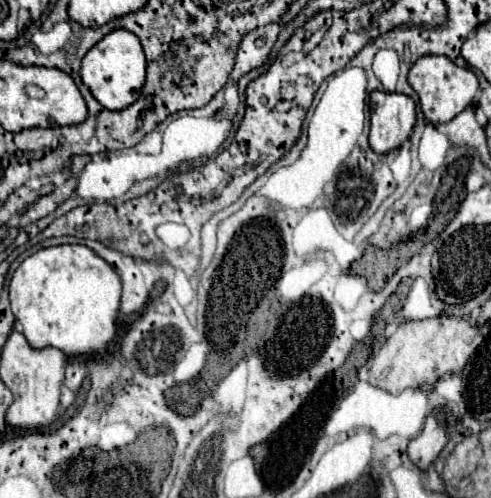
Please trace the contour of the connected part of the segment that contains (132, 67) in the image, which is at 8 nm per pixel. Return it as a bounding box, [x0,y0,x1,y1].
[80,29,146,111]

